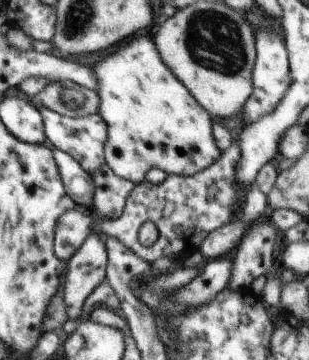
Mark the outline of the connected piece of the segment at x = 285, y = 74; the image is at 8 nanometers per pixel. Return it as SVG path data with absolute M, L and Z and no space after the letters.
M258 29L255 34L255 53L256 58L251 74L253 91L240 113L243 117L242 127L255 123L265 114L272 113L291 83L288 53L280 35L268 29Z

